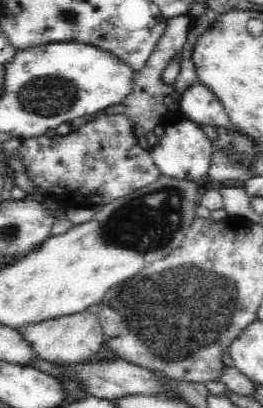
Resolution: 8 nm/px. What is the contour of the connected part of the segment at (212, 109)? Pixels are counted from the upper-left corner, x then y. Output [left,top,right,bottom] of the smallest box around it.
[180,81,232,127]

